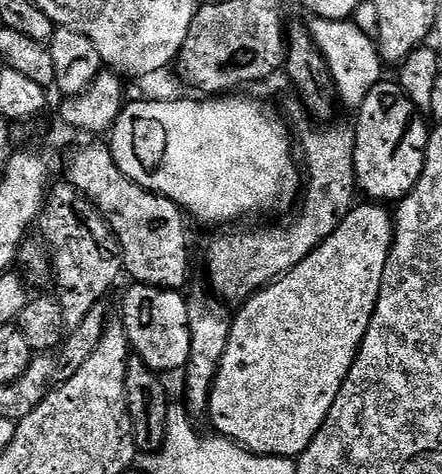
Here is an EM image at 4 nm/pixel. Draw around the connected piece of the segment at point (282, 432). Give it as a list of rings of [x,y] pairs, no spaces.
[[[375,201],[360,202],[351,208],[345,221],[341,221],[341,225],[337,225],[333,234],[320,247],[313,249],[313,253],[309,253],[309,257],[305,257],[305,261],[301,261],[301,265],[289,269],[289,273],[285,273],[267,287],[262,287],[250,301],[234,312],[229,341],[225,345],[225,355],[219,362],[211,396],[207,402],[209,420],[211,419],[212,425],[219,430],[216,432],[222,438],[232,439],[239,446],[255,455],[298,457],[303,454],[303,450],[310,445],[315,434],[323,428],[323,422],[327,420],[329,409],[333,405],[333,401],[337,401],[337,393],[341,393],[341,385],[347,380],[349,369],[355,364],[355,358],[359,356],[359,346],[362,345],[365,333],[369,329],[377,305],[377,297],[381,293],[381,281],[385,273],[385,265],[389,261],[391,242],[394,236],[395,221],[392,212],[386,206]]]

